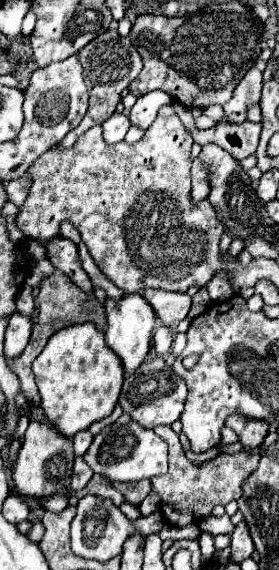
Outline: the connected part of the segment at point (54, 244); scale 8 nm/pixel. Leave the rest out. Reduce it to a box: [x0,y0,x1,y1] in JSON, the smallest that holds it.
[44,236,92,292]

